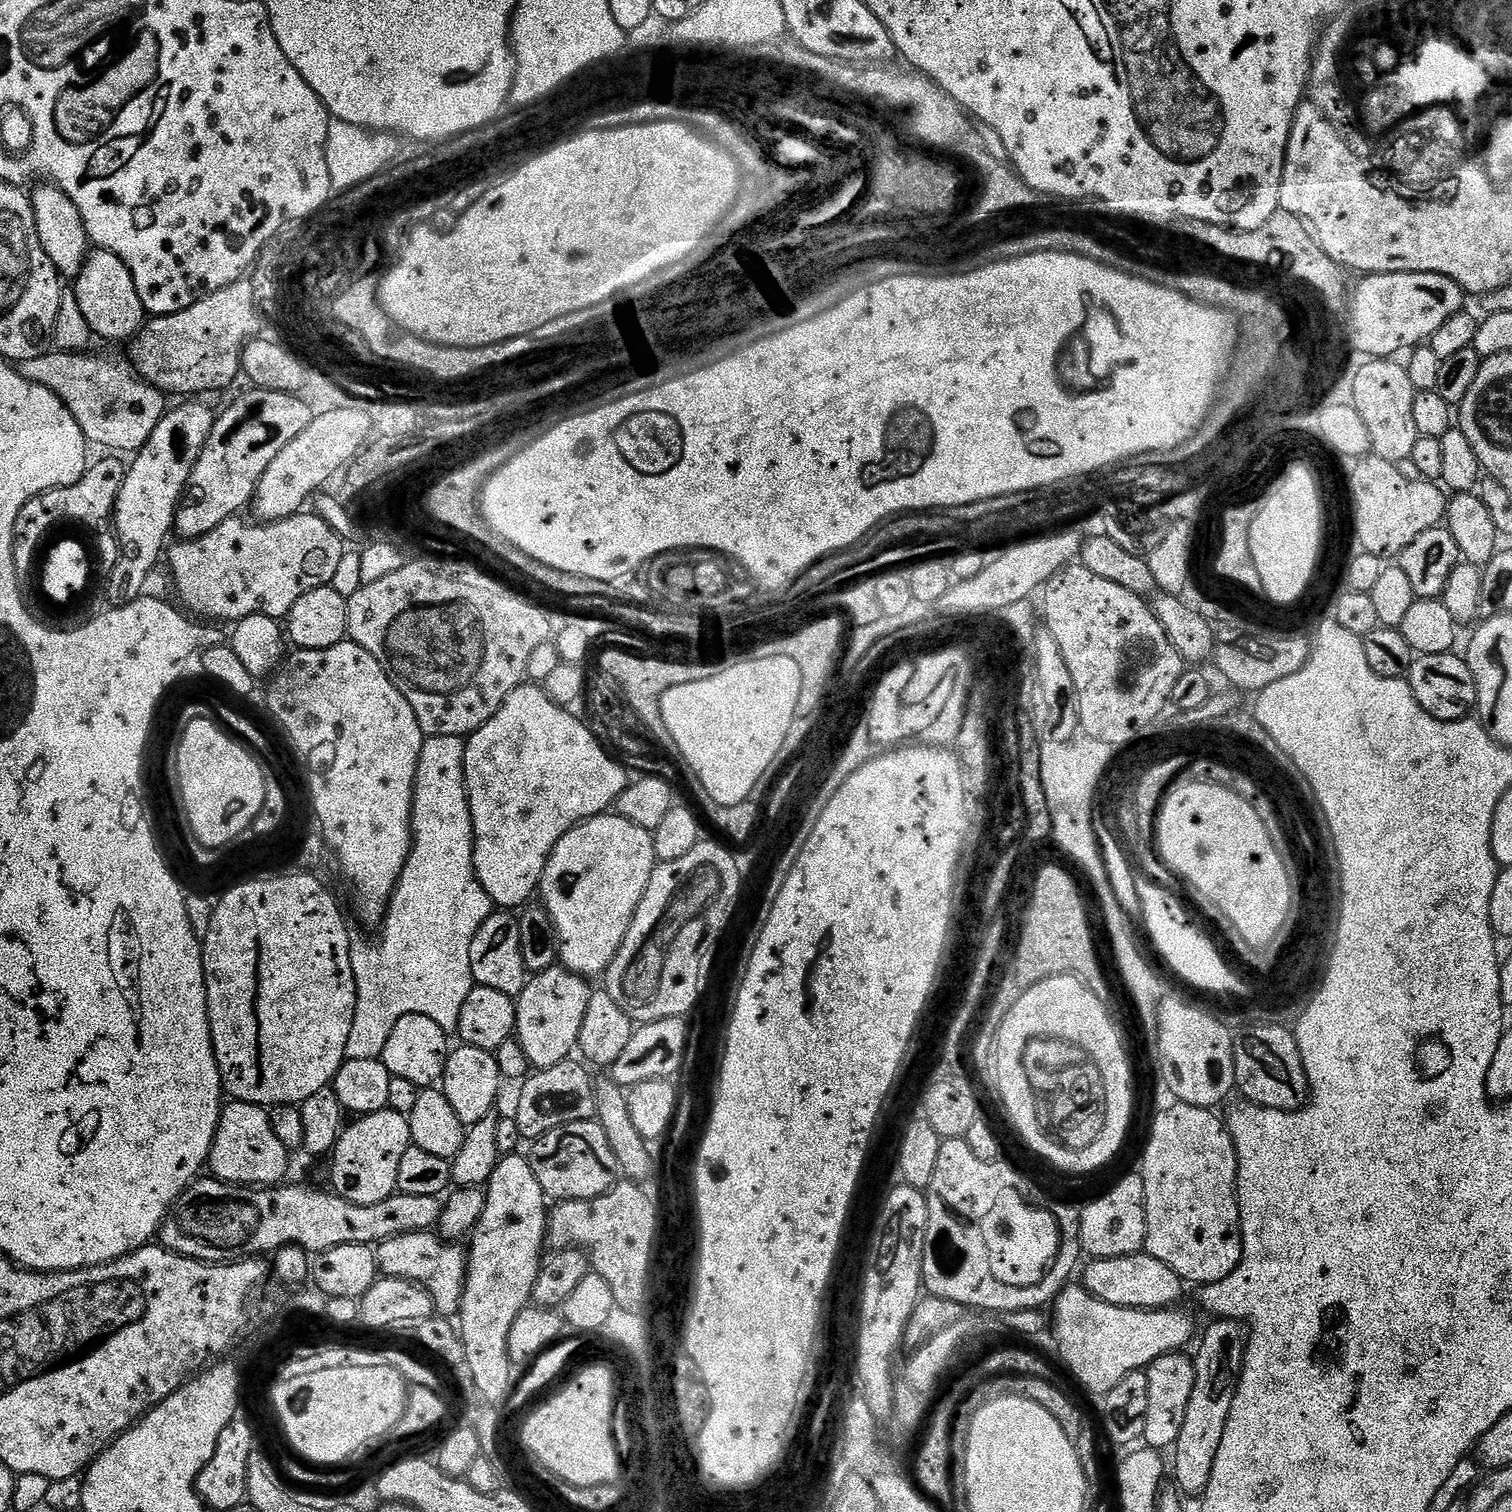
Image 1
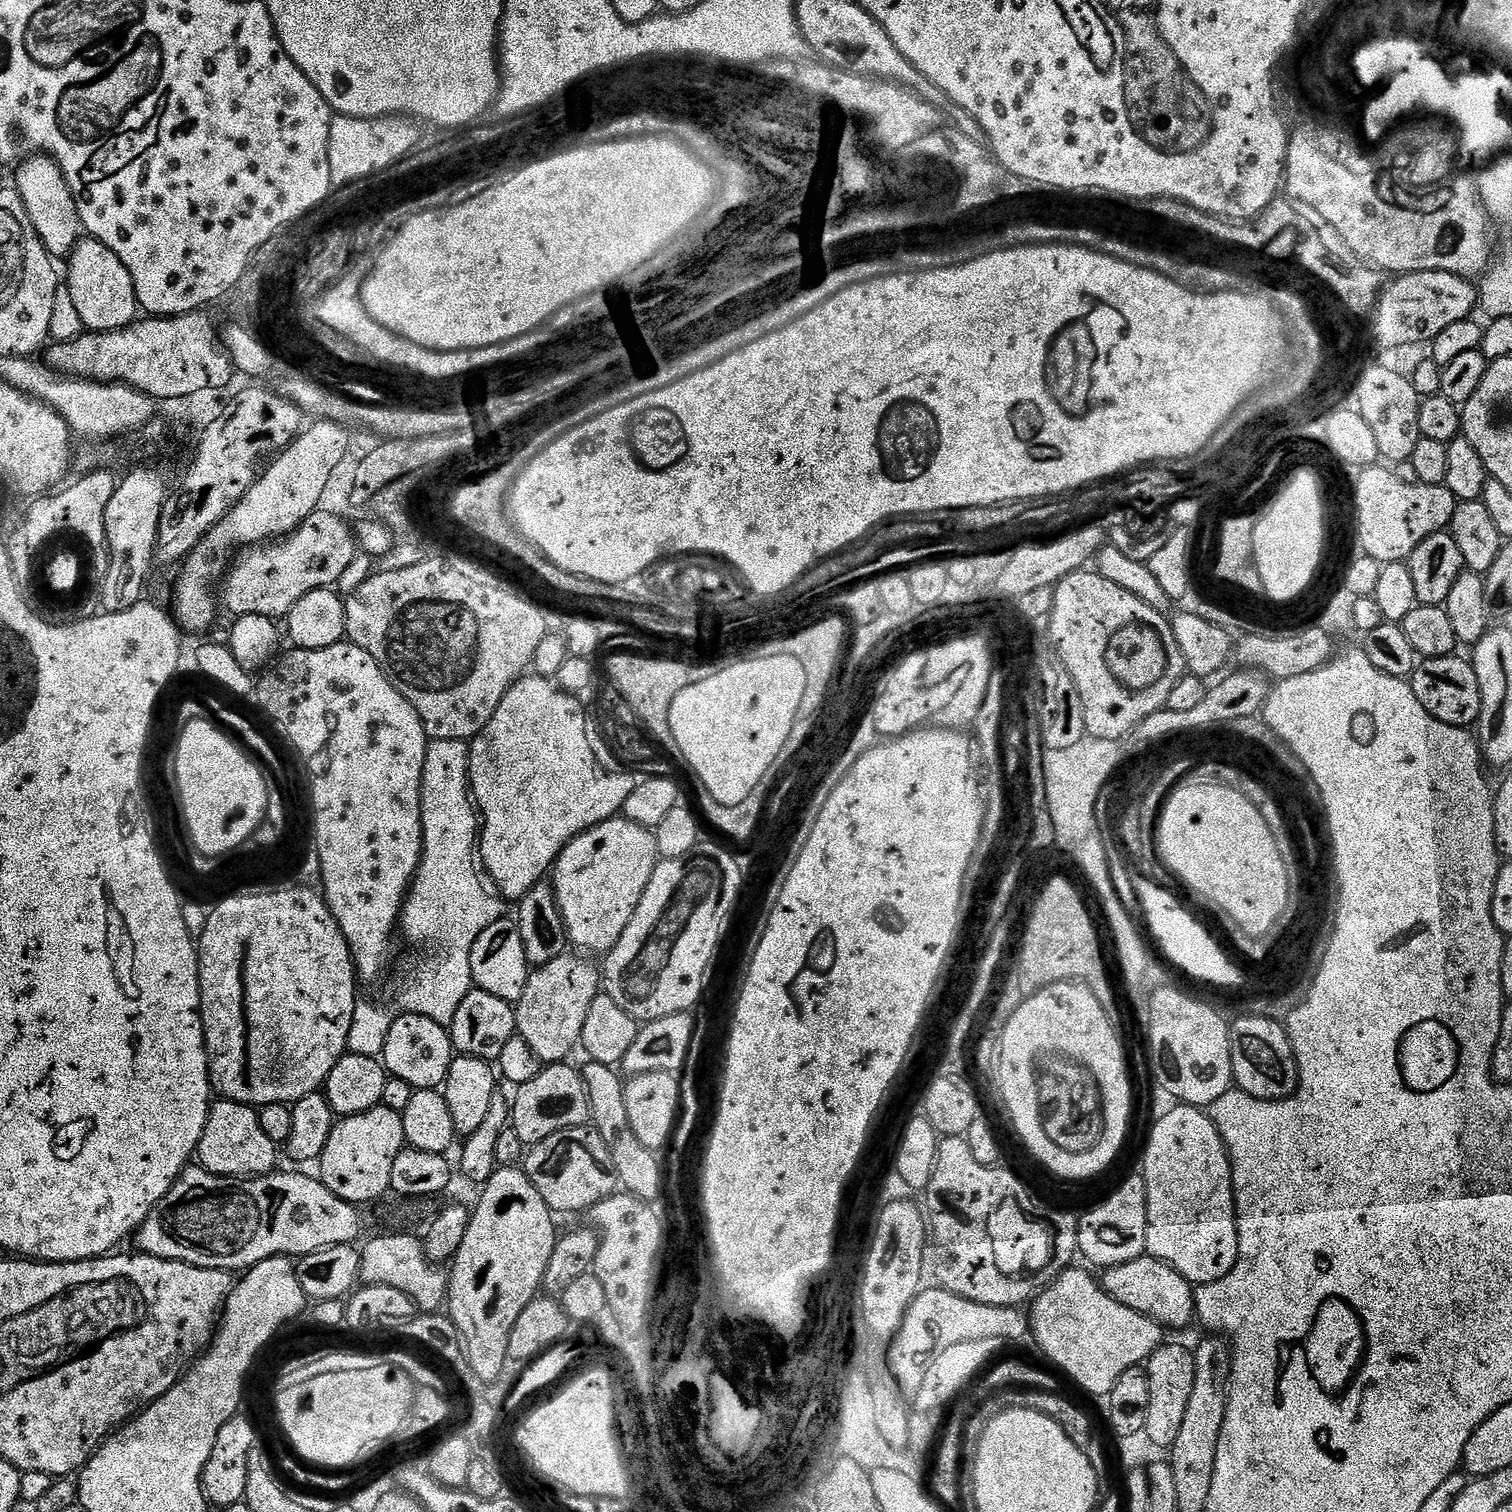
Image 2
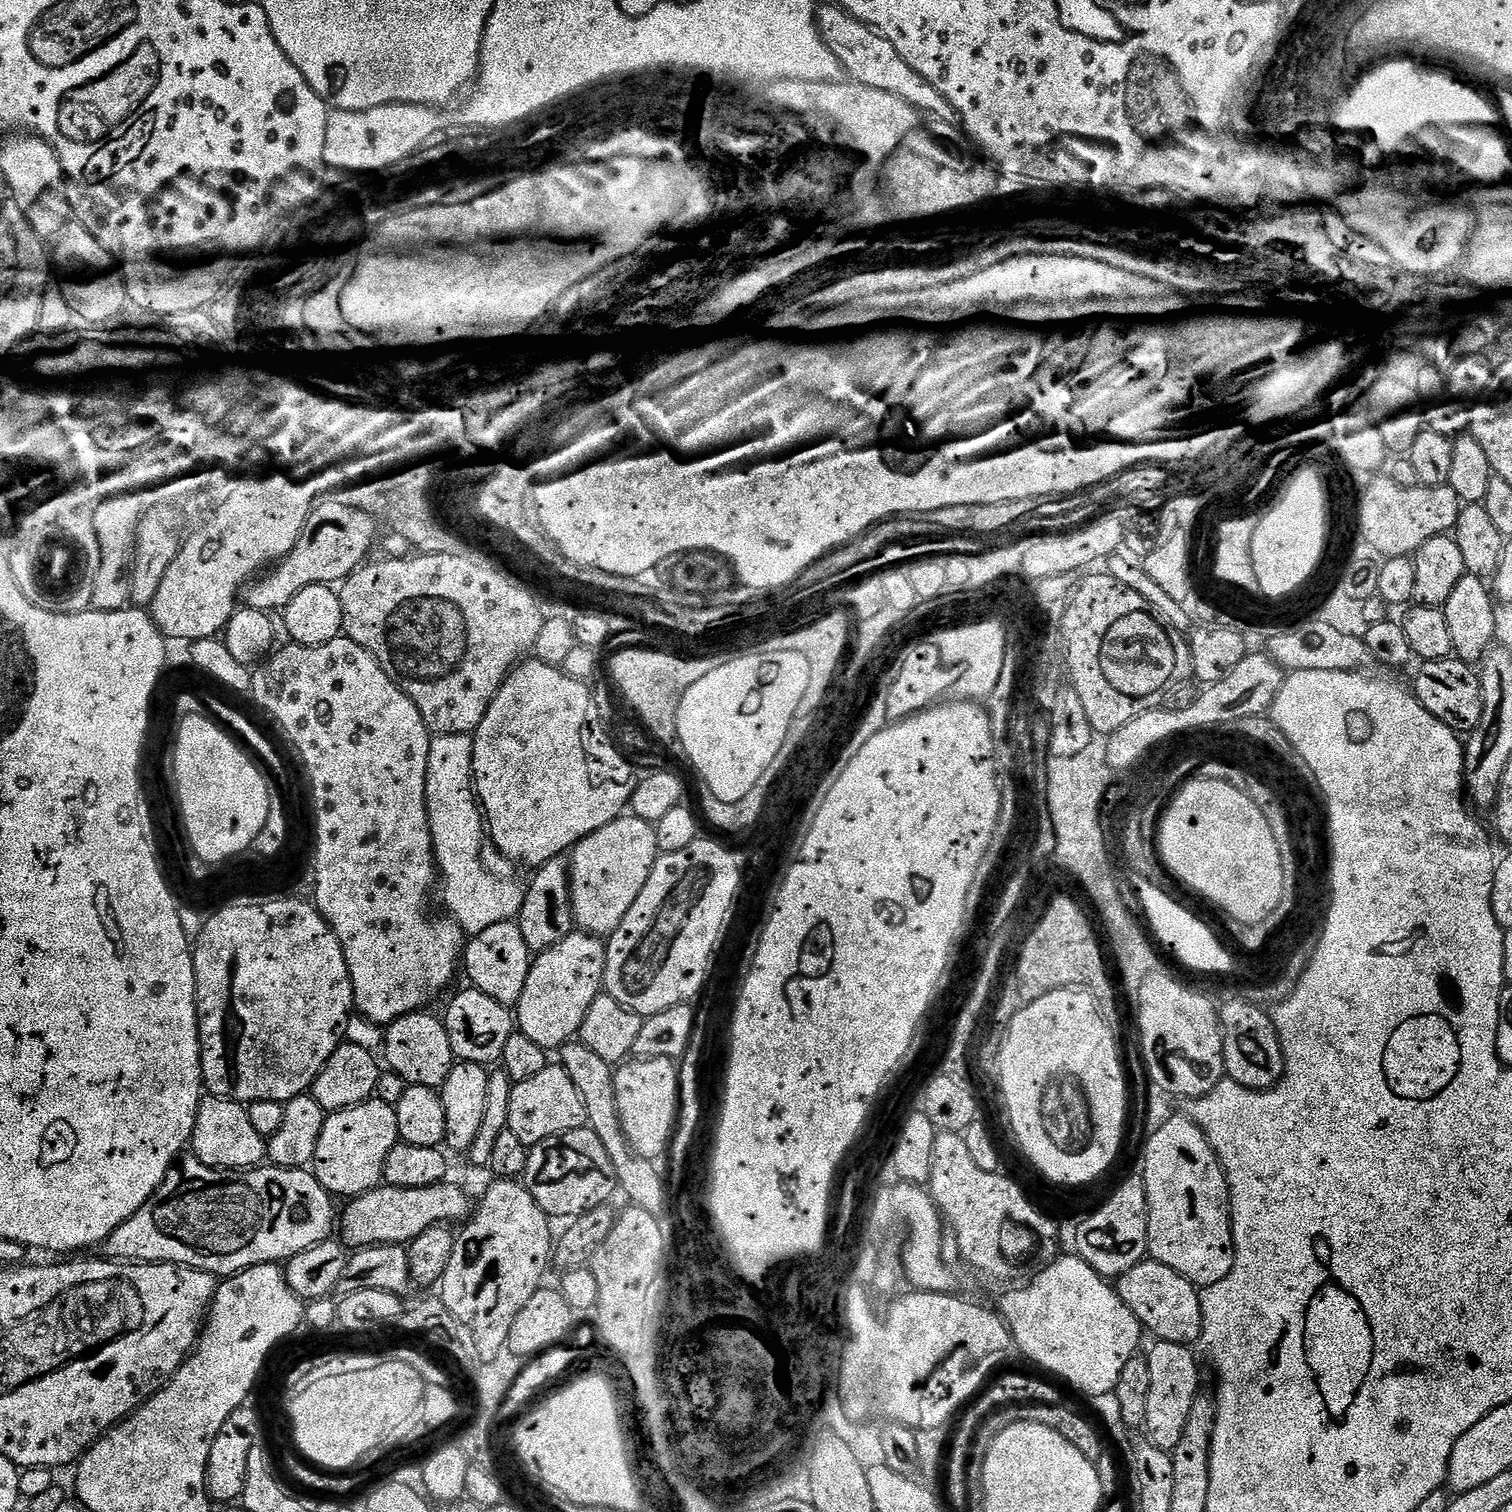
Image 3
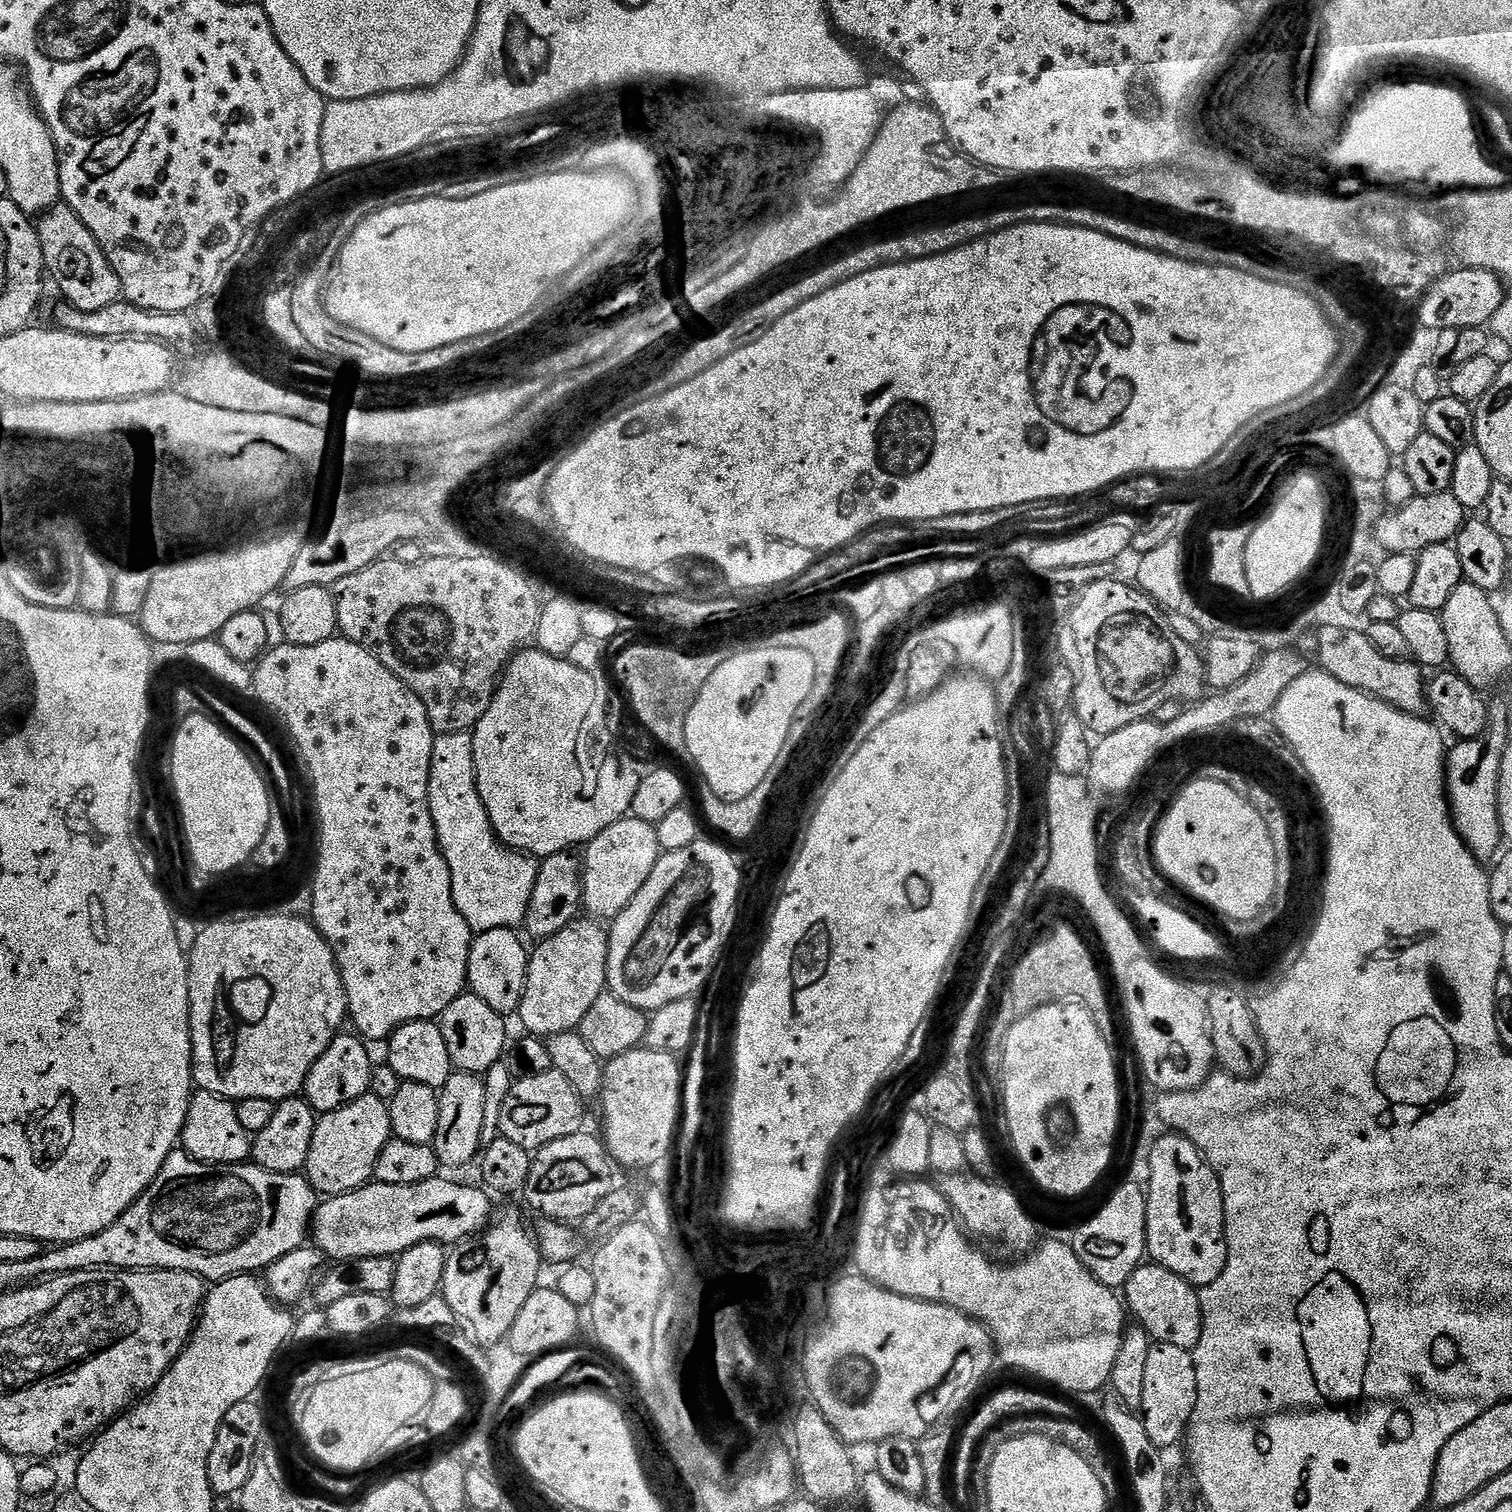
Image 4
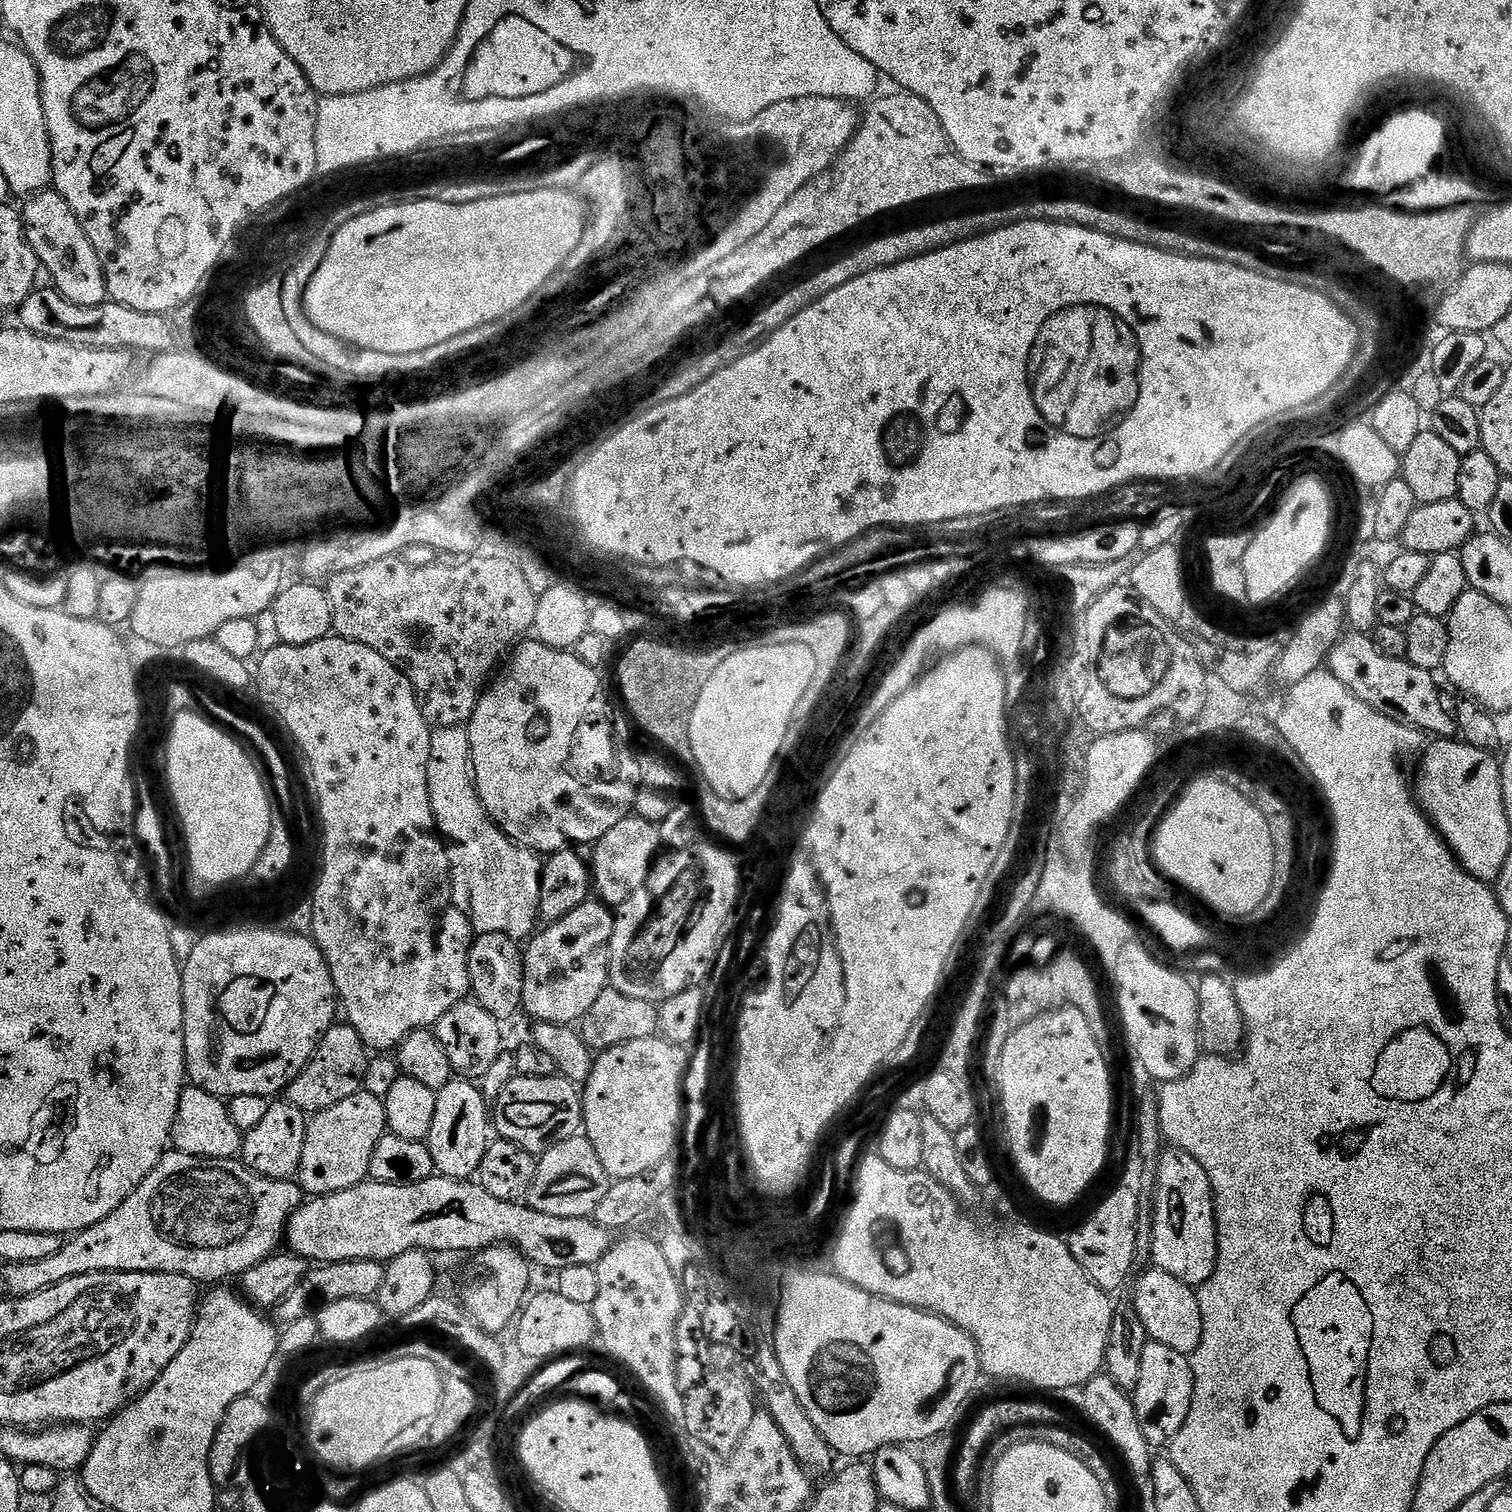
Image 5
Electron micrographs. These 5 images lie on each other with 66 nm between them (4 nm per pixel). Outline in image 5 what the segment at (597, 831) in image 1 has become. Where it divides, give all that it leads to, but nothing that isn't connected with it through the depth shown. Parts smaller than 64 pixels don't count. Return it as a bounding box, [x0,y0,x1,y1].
[590,814,661,906]

